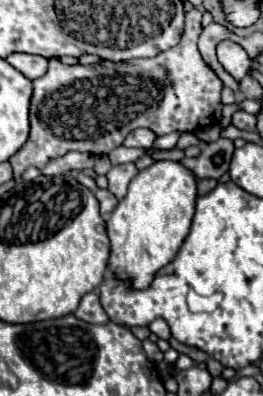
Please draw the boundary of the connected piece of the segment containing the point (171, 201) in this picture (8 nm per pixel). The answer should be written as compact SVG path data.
M156 161L152 167L140 171L128 195L118 203L108 219L108 237L112 245L108 273L118 281L130 281L132 289L146 289L156 273L168 265L184 239L196 207L196 177L176 161Z

